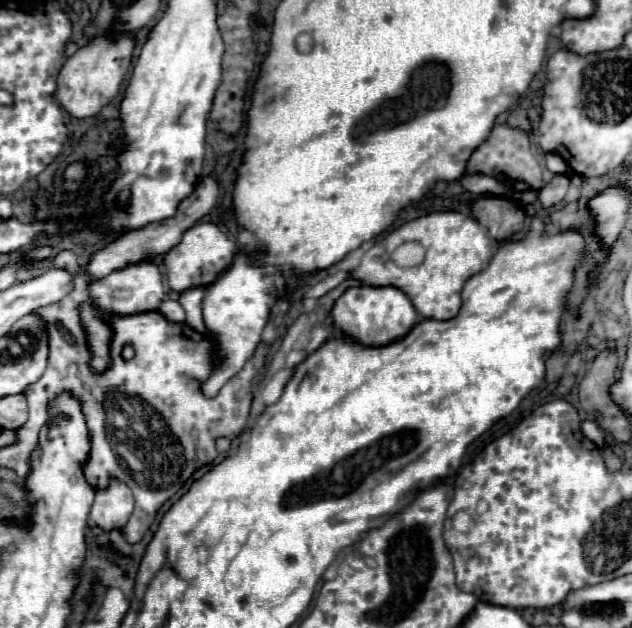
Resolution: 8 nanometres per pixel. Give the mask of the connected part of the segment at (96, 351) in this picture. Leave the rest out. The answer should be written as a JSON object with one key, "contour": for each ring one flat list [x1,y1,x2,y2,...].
{"contour":[[148,258,142,262,128,264,122,270,114,270,112,274,108,274,102,280,88,280,88,292,90,292,90,300,80,306,80,320,82,320,84,332,86,332,90,368,98,374,104,374,112,364,110,346,112,346,114,328,112,328,110,318,158,310,162,304,162,298,164,298,164,286,162,286,162,276,160,276,156,260]]}

